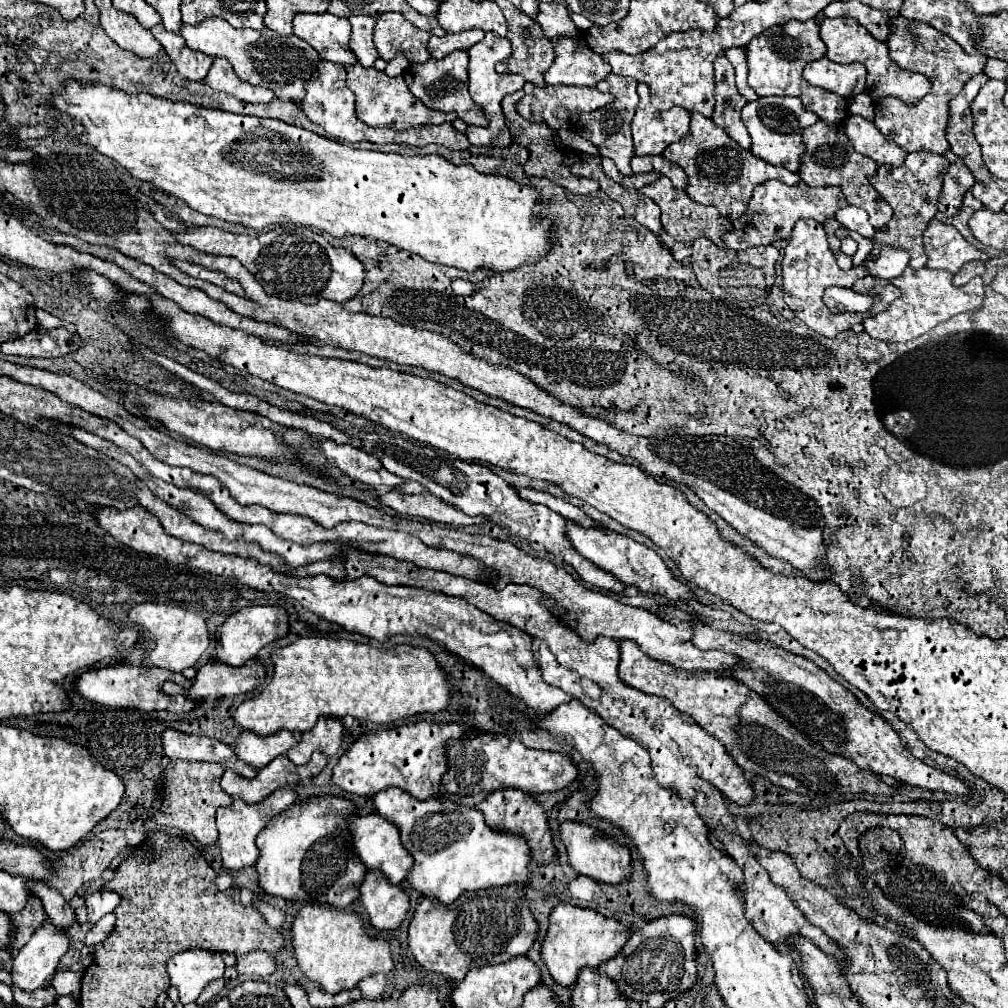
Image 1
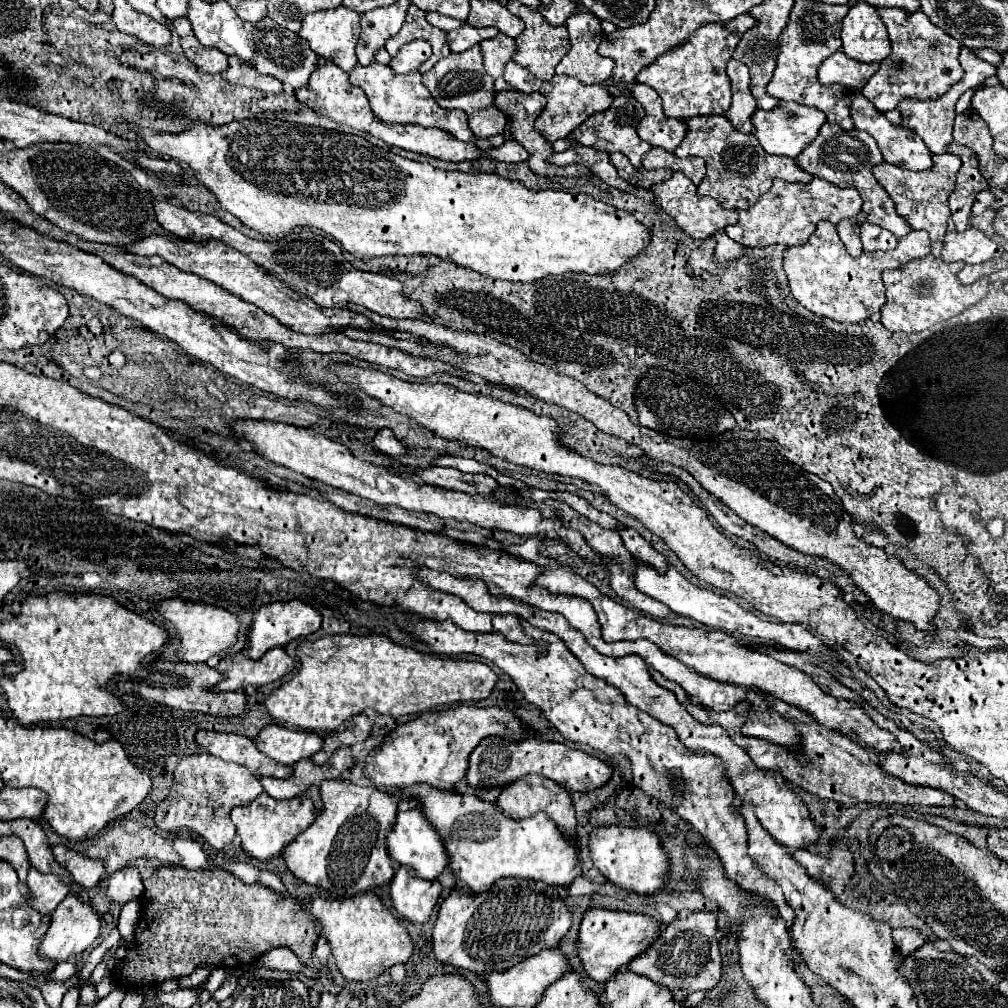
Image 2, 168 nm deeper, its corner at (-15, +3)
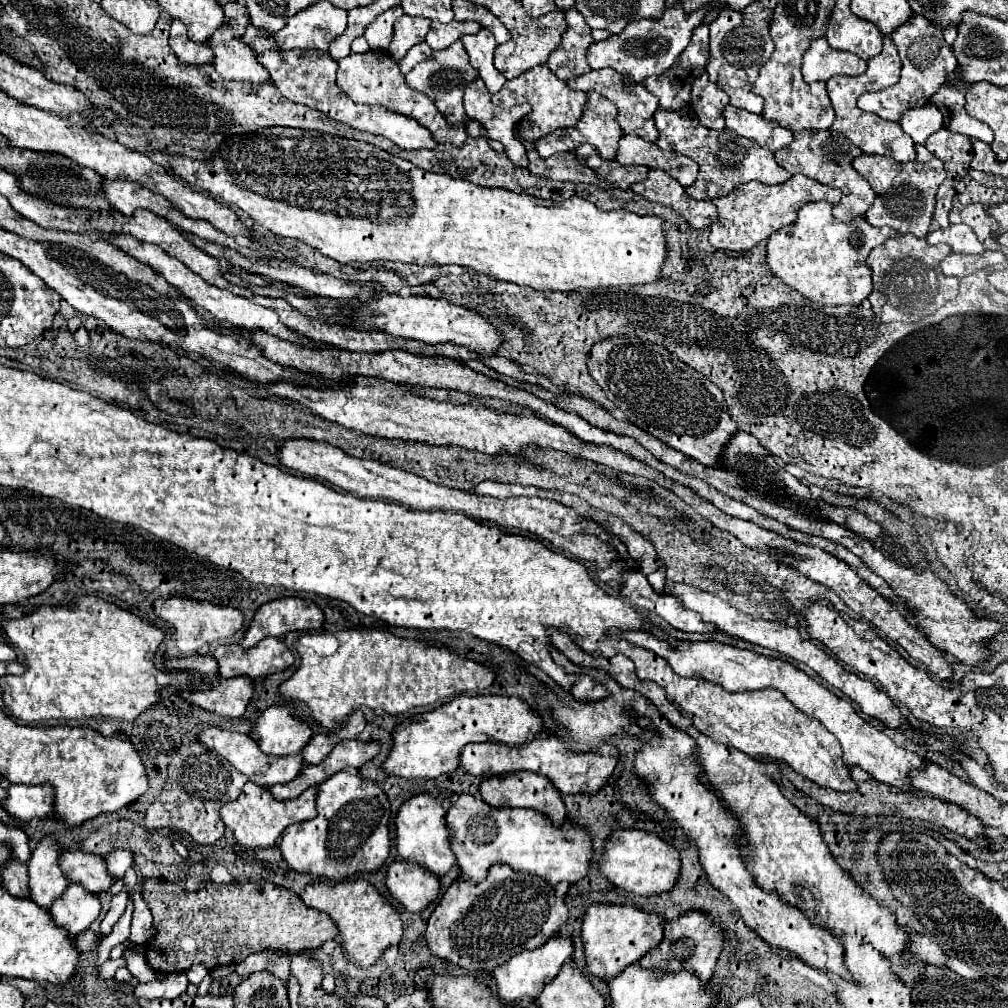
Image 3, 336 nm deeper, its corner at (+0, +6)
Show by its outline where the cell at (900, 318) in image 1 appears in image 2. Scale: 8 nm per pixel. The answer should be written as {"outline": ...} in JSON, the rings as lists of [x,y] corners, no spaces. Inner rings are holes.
{"outline":[[[932,254],[924,258],[914,258],[896,270],[884,270],[888,302],[882,306],[882,324],[892,332],[920,332],[964,312],[966,308],[974,306],[972,304],[980,304],[980,300],[988,294],[988,278],[984,276],[974,284],[964,286],[956,278],[958,270],[960,262],[948,264],[940,258],[934,258]]]}

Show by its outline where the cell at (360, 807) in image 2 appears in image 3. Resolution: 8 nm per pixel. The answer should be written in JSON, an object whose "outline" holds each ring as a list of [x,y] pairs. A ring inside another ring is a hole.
{"outline":[[[339,771],[337,775],[331,775],[331,779],[327,779],[325,783],[319,783],[317,817],[311,821],[289,825],[281,835],[279,849],[287,865],[297,873],[309,873],[323,883],[339,883],[357,873],[375,873],[381,869],[381,865],[389,857],[389,847],[391,847],[389,819],[391,819],[391,809],[387,795],[375,781]]]}

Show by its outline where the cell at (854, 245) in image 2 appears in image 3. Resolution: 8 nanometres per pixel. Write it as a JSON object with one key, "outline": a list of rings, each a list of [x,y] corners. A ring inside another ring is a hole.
{"outline":[[[805,129],[805,131],[797,133],[797,137],[791,145],[787,145],[775,153],[775,161],[783,169],[787,169],[791,175],[801,173],[801,175],[817,179],[829,187],[841,189],[843,197],[841,197],[841,205],[835,209],[835,219],[849,221],[855,217],[865,217],[869,207],[873,207],[873,199],[875,199],[875,193],[869,187],[869,183],[851,167],[853,159],[859,155],[863,155],[861,149],[853,147],[853,143],[849,143],[849,139],[845,139],[845,135],[841,135],[833,129],[817,129],[817,131]]]}

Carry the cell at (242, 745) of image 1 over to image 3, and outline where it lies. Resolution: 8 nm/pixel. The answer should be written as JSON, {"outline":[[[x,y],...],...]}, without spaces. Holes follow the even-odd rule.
{"outline":[[[269,707],[257,719],[251,737],[263,753],[287,757],[299,753],[311,739],[311,727],[301,721],[293,707]]]}

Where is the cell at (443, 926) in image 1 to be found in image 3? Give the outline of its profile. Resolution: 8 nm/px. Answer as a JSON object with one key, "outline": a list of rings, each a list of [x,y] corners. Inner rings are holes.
{"outline":[[[493,865],[489,869],[489,875],[485,881],[473,885],[469,881],[457,879],[441,897],[435,911],[431,913],[427,921],[425,939],[435,957],[447,959],[453,965],[459,965],[467,971],[491,971],[499,965],[503,965],[513,955],[525,951],[525,949],[537,949],[547,939],[551,939],[559,927],[567,921],[567,907],[563,899],[557,899],[553,893],[553,887],[529,873],[517,873],[509,865]]]}

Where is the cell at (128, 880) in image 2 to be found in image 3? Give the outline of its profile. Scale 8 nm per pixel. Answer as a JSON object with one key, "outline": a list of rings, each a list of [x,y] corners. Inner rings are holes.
{"outline":[[[119,849],[119,851],[113,851],[113,855],[107,855],[105,857],[105,863],[107,863],[107,871],[113,879],[121,881],[125,871],[133,865],[133,853],[127,851],[127,849]]]}

